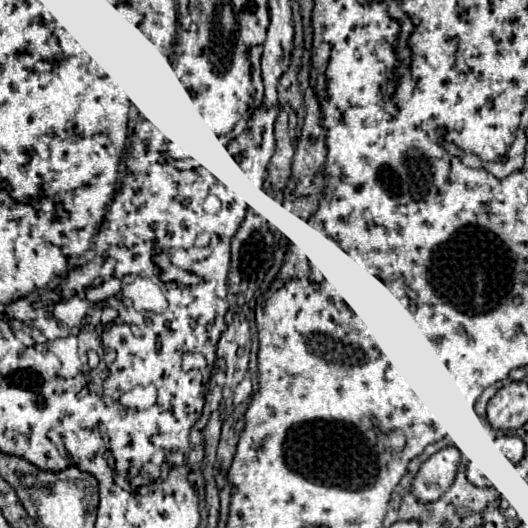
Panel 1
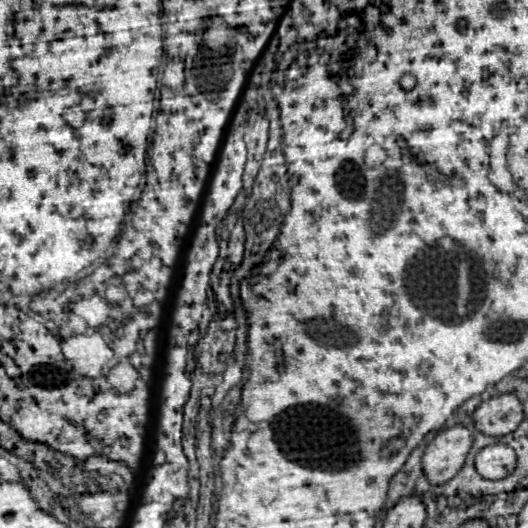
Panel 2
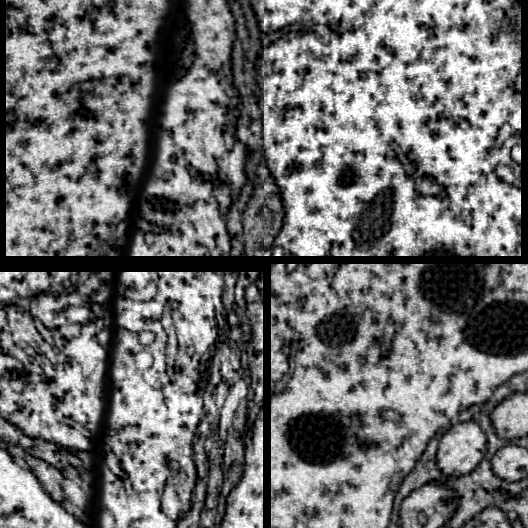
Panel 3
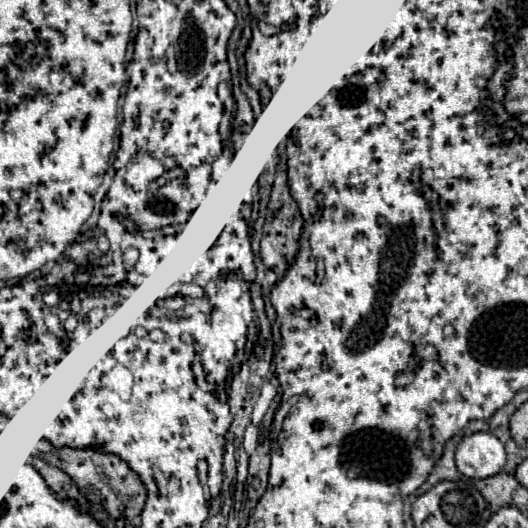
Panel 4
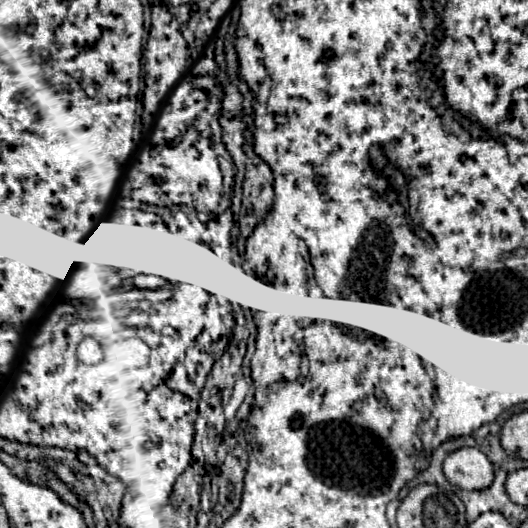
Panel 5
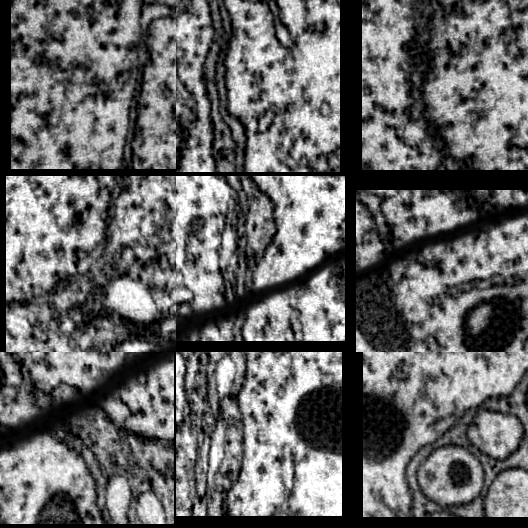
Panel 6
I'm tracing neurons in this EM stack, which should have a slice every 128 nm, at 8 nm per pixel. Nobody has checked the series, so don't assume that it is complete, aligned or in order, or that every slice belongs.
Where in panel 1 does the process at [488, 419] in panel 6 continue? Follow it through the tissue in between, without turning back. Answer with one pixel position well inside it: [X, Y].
[437, 473]

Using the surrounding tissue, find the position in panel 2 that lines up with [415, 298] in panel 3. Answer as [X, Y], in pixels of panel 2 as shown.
[410, 296]

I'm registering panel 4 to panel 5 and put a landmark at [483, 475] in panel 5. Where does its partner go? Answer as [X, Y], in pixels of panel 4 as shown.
[505, 465]

